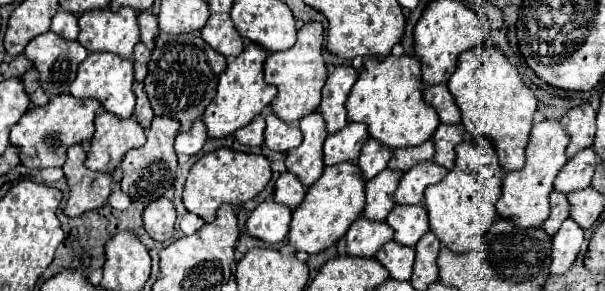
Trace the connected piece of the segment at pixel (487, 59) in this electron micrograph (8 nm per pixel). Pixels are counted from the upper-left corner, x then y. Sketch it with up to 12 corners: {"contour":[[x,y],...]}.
{"contour":[[494,46],[458,58],[448,90],[472,140],[524,168],[534,92]]}

